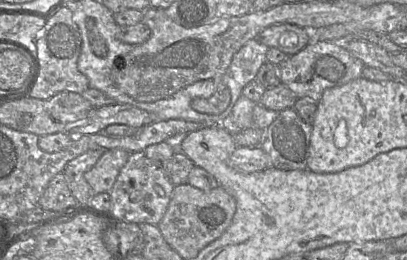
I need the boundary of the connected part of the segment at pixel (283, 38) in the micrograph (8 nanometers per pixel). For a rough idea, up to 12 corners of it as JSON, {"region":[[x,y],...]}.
{"region":[[282,23],[255,39],[290,56],[311,42],[311,31]]}

